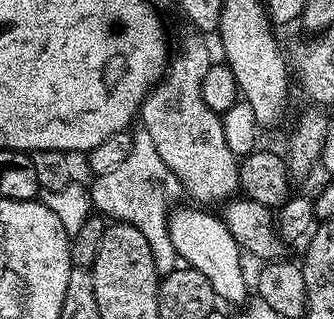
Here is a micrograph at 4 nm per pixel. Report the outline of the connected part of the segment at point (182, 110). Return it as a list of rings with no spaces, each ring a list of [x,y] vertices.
[[[192,33],[181,43],[181,48],[176,48],[175,54],[170,58],[165,74],[158,81],[153,90],[145,96],[141,102],[139,123],[143,130],[151,137],[159,157],[163,157],[163,165],[171,169],[179,177],[184,192],[189,195],[194,204],[209,205],[205,203],[224,204],[238,194],[241,186],[241,168],[239,156],[231,151],[226,142],[226,134],[223,133],[222,116],[207,109],[203,102],[203,76],[207,69],[215,62],[214,56],[209,56],[209,47],[204,43],[202,36]]]

